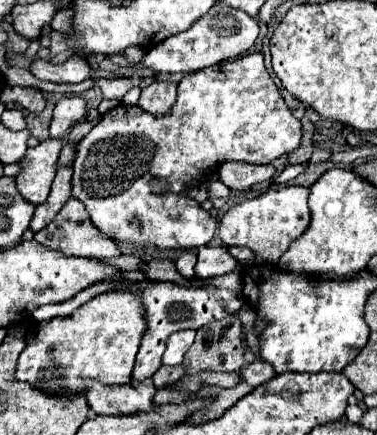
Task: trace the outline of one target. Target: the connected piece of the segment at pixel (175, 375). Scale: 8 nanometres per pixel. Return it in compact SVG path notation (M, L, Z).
M181 364L179 366L161 366L159 372L153 376L153 382L155 382L155 388L167 388L167 386L173 386L175 382L179 382L181 376L185 376Z

